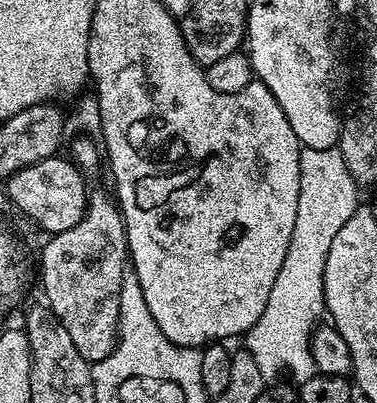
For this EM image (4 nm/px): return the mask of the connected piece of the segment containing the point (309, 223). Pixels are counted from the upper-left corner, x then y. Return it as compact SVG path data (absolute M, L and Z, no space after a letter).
M338 146L329 149L302 148L298 164L301 182L289 250L270 290L265 312L243 339L245 349L254 357L257 369L261 370L261 377L267 383L271 383L283 370L297 383L316 374L310 345L317 319L325 311L325 257L338 230L361 205L357 195L358 184L349 173Z

